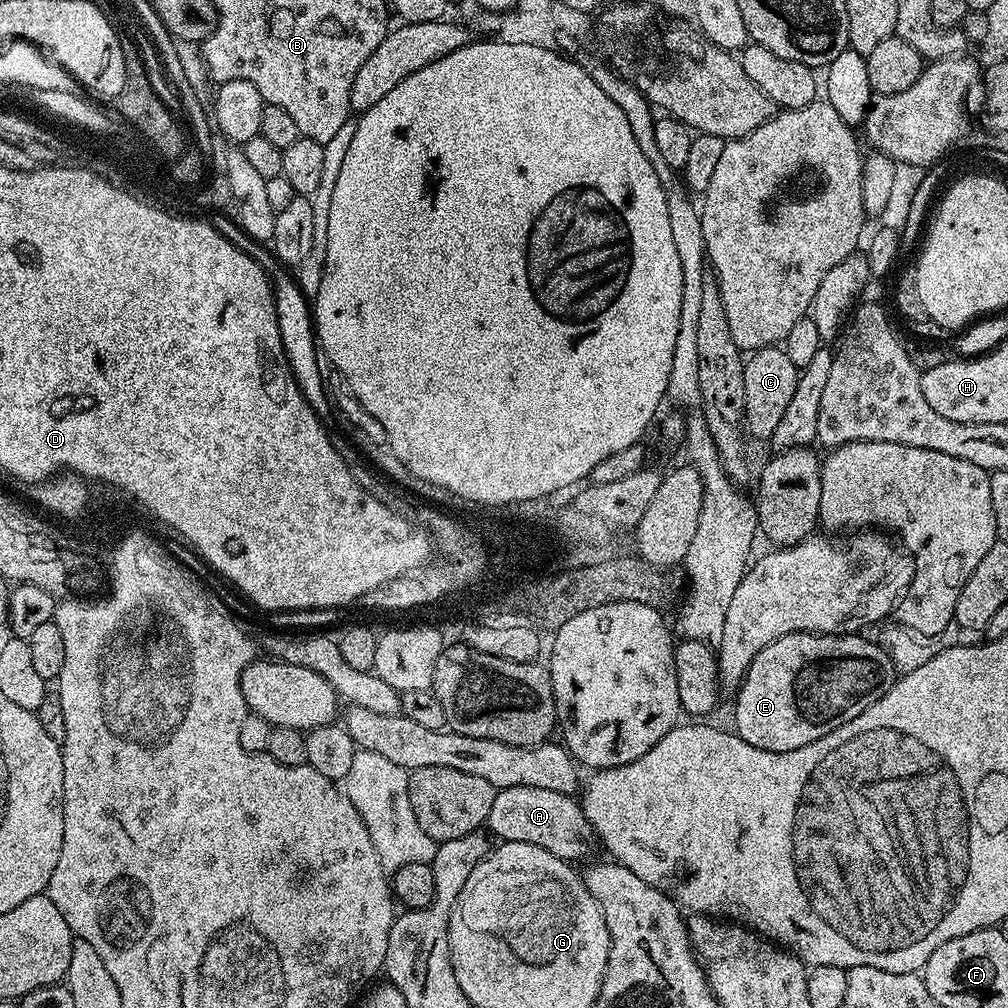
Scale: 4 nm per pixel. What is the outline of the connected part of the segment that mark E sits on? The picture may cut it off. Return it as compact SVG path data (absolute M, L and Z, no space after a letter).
M795 632L770 642L770 646L766 646L756 655L754 662L750 662L748 672L738 685L736 735L750 742L750 746L758 746L758 750L798 750L798 746L806 746L838 730L838 726L850 722L850 718L858 718L866 706L874 706L874 702L878 702L878 698L882 698L882 694L896 683L898 671L884 645L860 635L864 634Z

